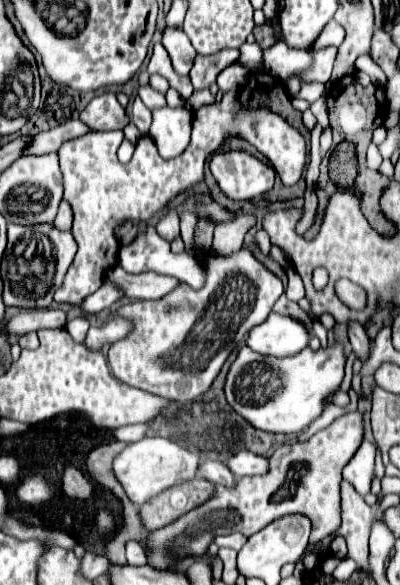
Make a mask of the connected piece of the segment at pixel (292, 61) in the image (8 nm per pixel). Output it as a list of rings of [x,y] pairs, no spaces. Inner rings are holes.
[[[278,42],[276,46],[264,50],[264,64],[266,70],[270,70],[276,78],[290,78],[290,76],[302,76],[302,72],[312,68],[312,54],[308,50],[290,48],[284,42]]]

